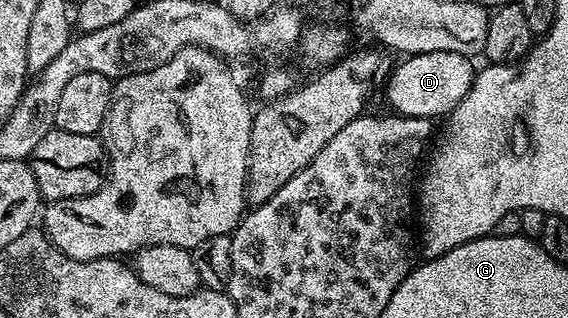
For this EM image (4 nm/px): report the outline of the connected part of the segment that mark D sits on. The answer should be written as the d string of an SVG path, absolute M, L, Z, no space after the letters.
M426 52L413 54L400 60L400 63L387 75L388 87L384 94L393 106L397 115L405 118L443 119L452 113L458 104L470 92L472 82L476 78L476 70L472 66L473 59L469 55L456 52Z

